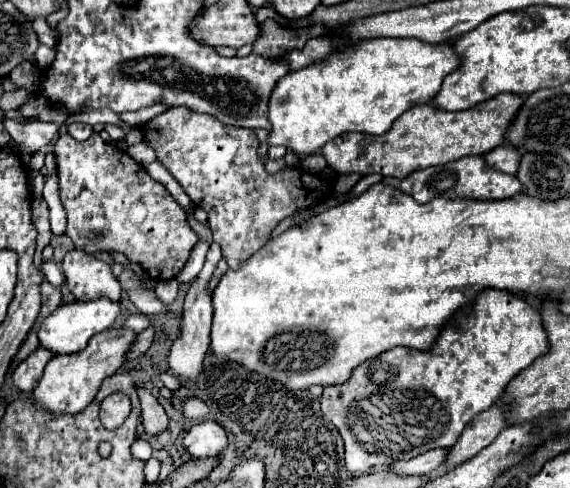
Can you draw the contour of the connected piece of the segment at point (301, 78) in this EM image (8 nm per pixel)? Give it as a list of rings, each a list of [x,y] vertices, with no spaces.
[[[378,37],[352,45],[348,53],[338,53],[334,61],[326,65],[314,65],[314,69],[298,69],[298,73],[284,75],[268,101],[268,145],[284,145],[296,155],[312,155],[320,151],[330,139],[358,131],[368,135],[384,135],[392,123],[408,109],[428,103],[442,85],[442,79],[458,67],[458,57],[450,49],[450,43],[424,43],[416,39]]]

